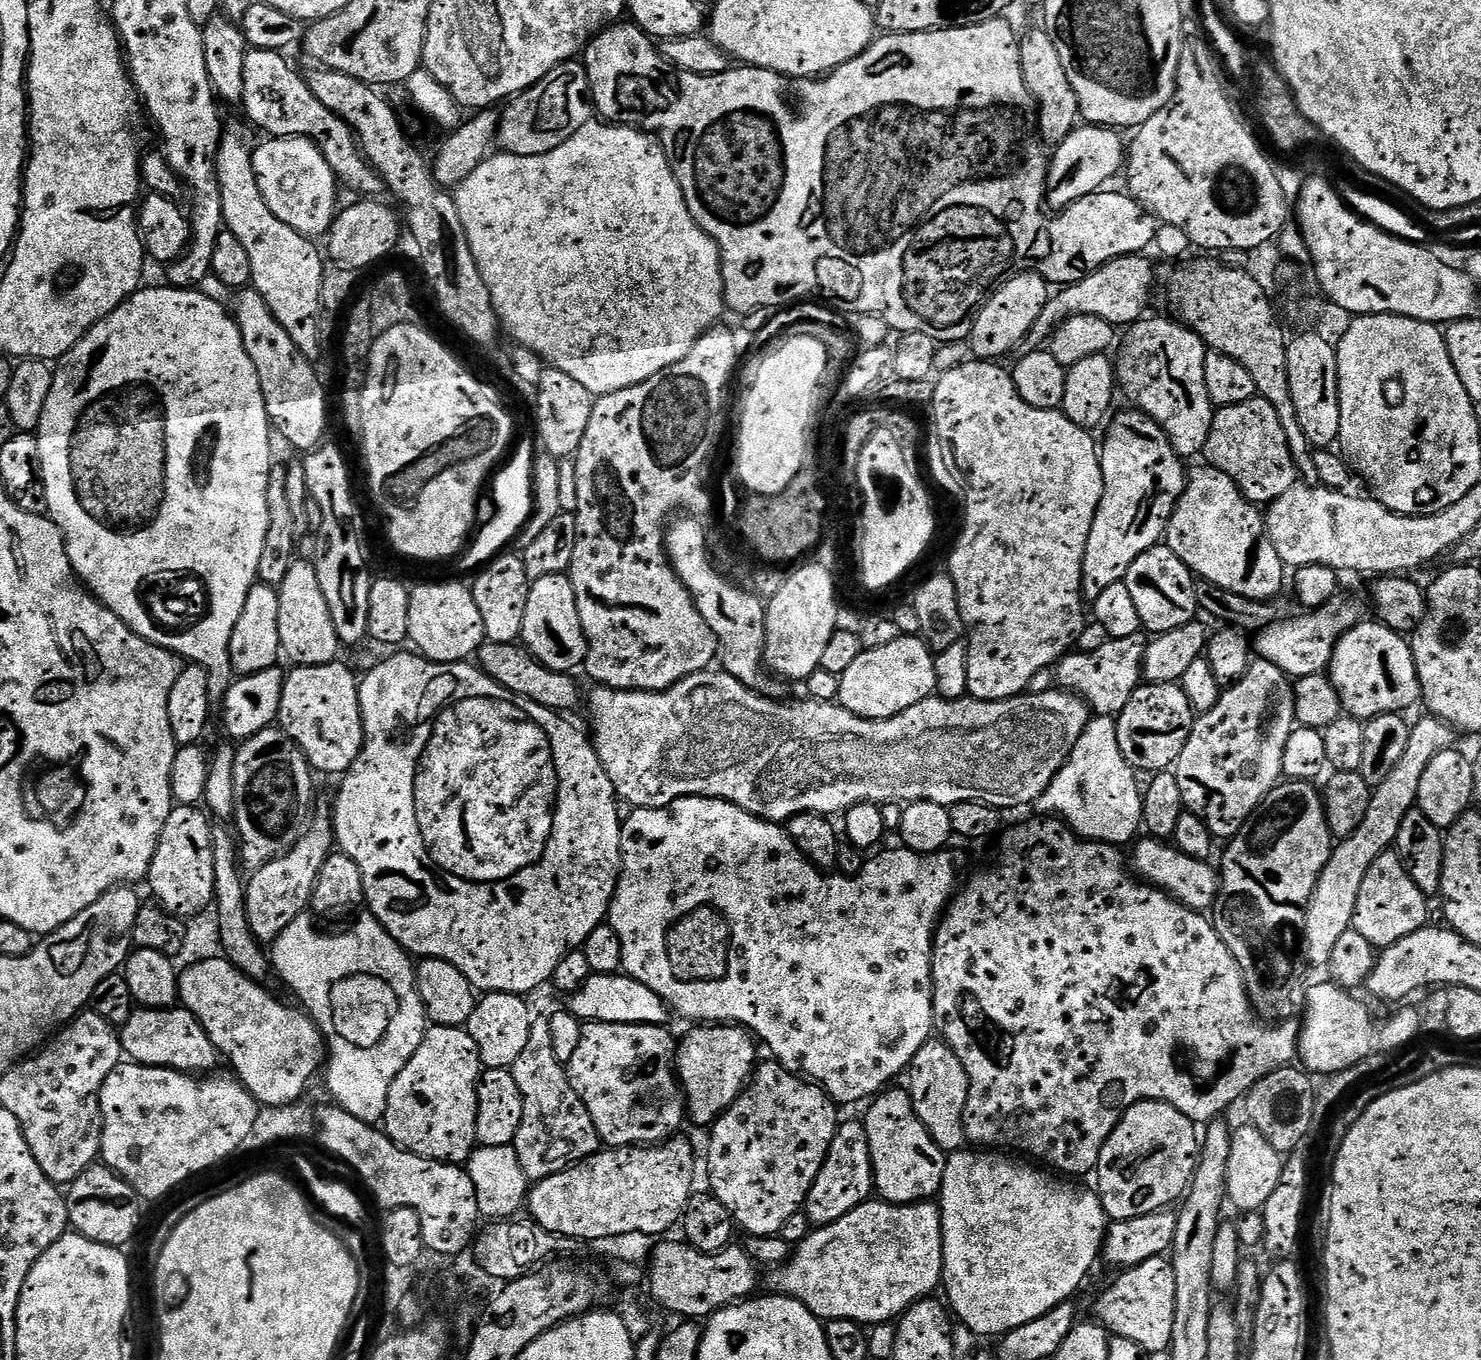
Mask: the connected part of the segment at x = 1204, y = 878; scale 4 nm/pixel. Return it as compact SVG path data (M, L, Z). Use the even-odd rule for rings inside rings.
M1155 838L1147 839L1137 839L1131 849L1133 852L1132 856L1130 852L1130 860L1134 868L1134 863L1136 863L1137 869L1135 868L1135 871L1152 887L1159 888L1160 891L1173 896L1175 900L1185 904L1187 908L1192 908L1201 914L1207 913L1215 905L1216 893L1220 890L1217 869L1209 861L1190 858L1186 854L1182 854L1180 849L1171 843Z

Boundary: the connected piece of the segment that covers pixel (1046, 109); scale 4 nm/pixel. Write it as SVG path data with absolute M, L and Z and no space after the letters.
M1037 30L1019 37L1020 61L1022 62L1022 78L1032 91L1033 101L1038 109L1038 135L1045 145L1055 146L1064 141L1077 127L1080 107L1066 78L1066 70L1062 70L1062 61L1058 59L1058 50L1054 50L1054 42L1047 32Z

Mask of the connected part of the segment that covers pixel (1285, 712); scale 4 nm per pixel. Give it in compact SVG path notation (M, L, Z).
M1256 658L1249 663L1240 680L1221 691L1214 710L1197 715L1174 771L1178 778L1178 790L1182 790L1185 809L1198 814L1198 818L1210 826L1213 837L1231 838L1240 833L1240 828L1260 807L1266 794L1281 783L1284 776L1282 753L1286 751L1292 729L1297 727L1295 698L1296 689L1289 676L1278 670L1278 666Z

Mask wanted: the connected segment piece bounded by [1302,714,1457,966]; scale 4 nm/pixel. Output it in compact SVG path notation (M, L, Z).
M1425 715L1425 720L1412 724L1410 742L1406 742L1406 754L1402 754L1402 762L1394 766L1394 774L1379 784L1372 793L1370 810L1366 810L1366 818L1362 818L1362 826L1350 834L1350 838L1339 841L1333 847L1332 857L1326 862L1318 880L1318 886L1312 895L1312 901L1304 914L1302 944L1308 947L1308 960L1312 964L1331 965L1334 946L1338 946L1338 938L1352 928L1354 906L1358 902L1358 890L1362 890L1362 878L1366 878L1366 870L1382 853L1395 845L1398 826L1402 826L1402 818L1411 808L1416 807L1418 782L1422 782L1422 773L1430 766L1430 758L1440 752L1449 751L1456 740L1457 733L1453 725L1439 716Z

